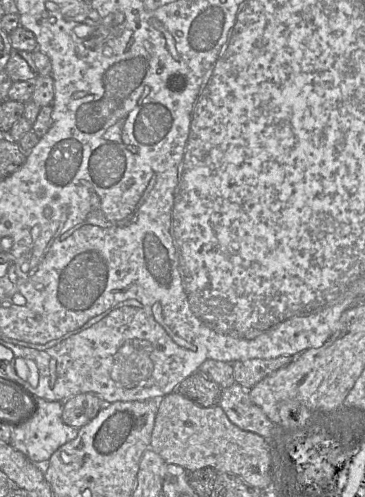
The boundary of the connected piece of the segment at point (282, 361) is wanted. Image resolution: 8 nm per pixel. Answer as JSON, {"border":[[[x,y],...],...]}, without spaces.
{"border":[[[284,355],[276,358],[255,358],[232,363],[234,378],[246,390],[270,373],[292,363],[298,355]]]}

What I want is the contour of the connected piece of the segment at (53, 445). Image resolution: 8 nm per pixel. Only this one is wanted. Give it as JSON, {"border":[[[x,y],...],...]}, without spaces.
{"border":[[[37,398],[34,413],[23,425],[13,428],[10,444],[35,464],[46,464],[59,447],[73,440],[78,435],[79,429],[66,425],[63,422],[62,412],[63,402]]]}

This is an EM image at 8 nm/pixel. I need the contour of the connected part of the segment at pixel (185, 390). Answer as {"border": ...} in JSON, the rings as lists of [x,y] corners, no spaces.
{"border":[[[197,372],[184,379],[175,391],[202,407],[219,405],[222,394],[216,382]]]}

